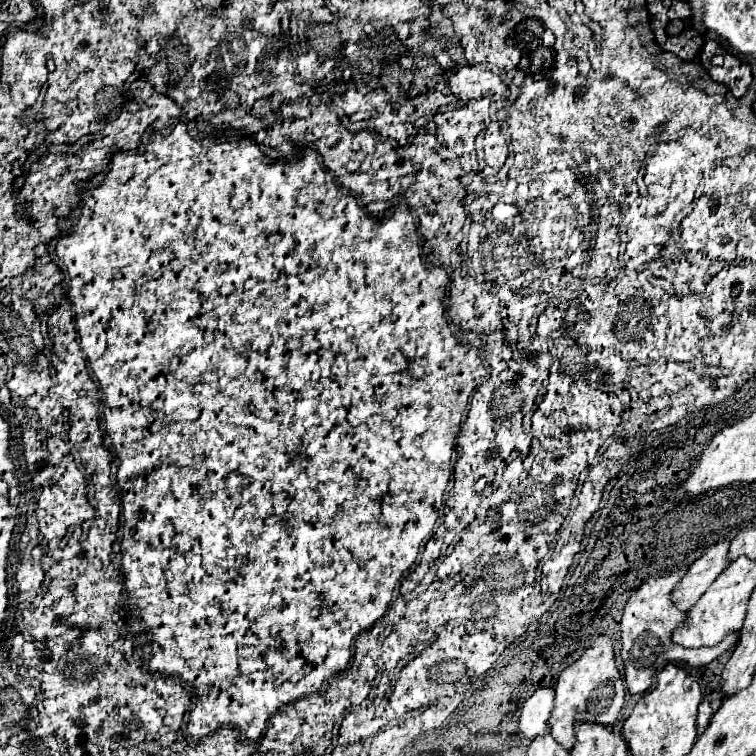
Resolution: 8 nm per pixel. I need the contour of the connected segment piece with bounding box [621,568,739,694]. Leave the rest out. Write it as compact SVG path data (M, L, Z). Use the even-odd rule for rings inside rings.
M685 568L677 570L677 572L669 572L663 574L659 578L647 578L643 580L643 584L639 586L639 590L635 590L625 606L623 612L623 620L621 620L621 660L623 660L623 672L625 672L625 682L631 694L643 694L651 688L653 678L657 676L659 668L663 668L665 664L685 664L685 666L705 666L709 662L713 662L715 658L719 658L721 654L725 654L727 650L731 650L731 646L737 642L737 632L729 634L721 644L713 646L713 648L701 648L701 650L687 650L683 646L673 644L671 640L671 632L673 628L685 618L685 612L677 610L669 596L671 590L675 586L677 580L681 580L681 576L685 576Z

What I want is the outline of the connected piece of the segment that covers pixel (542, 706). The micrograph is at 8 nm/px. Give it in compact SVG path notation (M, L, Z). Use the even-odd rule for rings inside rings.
M539 688L535 694L523 704L521 720L519 720L519 730L527 738L537 738L549 732L549 716L553 710L553 698L555 692L553 688Z

